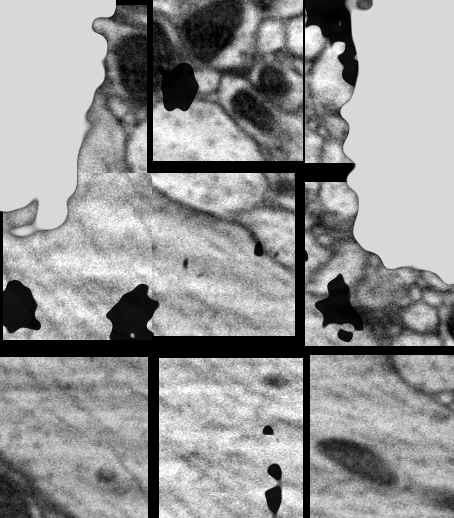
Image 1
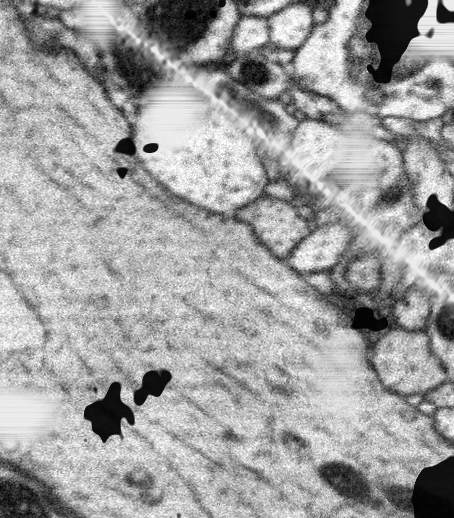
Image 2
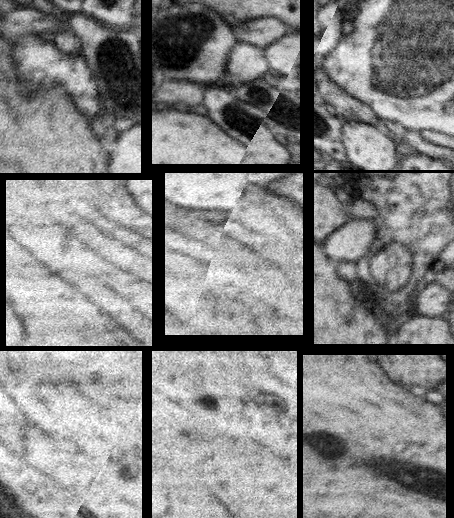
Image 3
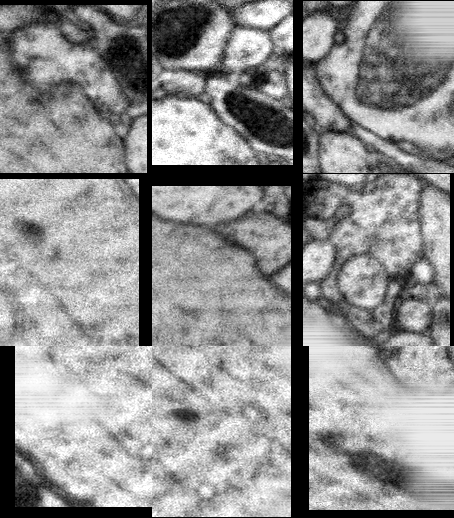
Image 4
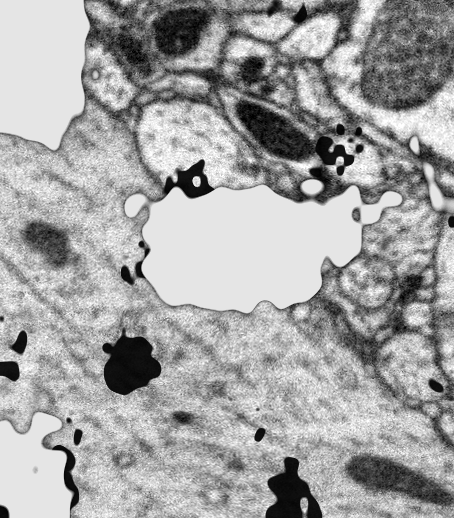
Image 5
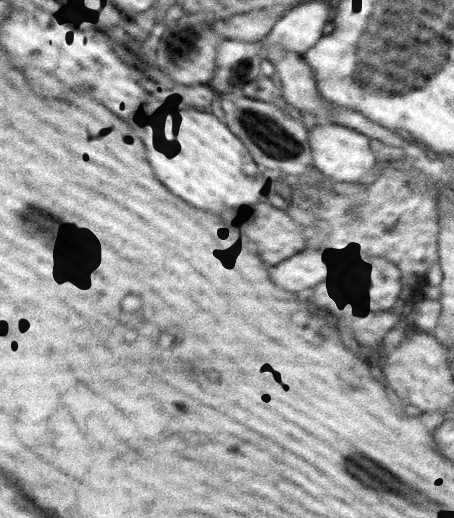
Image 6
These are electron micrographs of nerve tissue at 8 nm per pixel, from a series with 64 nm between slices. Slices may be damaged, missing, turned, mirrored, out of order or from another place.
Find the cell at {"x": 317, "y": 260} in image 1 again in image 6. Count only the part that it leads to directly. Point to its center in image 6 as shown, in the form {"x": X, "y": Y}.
{"x": 267, "y": 231}

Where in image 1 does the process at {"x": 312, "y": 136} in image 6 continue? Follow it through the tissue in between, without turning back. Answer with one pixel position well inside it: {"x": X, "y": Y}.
{"x": 346, "y": 194}

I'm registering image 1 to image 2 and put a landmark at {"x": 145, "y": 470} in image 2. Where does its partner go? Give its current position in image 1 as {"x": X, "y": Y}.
{"x": 113, "y": 465}

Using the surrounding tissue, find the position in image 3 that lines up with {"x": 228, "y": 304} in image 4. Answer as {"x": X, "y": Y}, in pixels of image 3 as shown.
{"x": 271, "y": 258}

